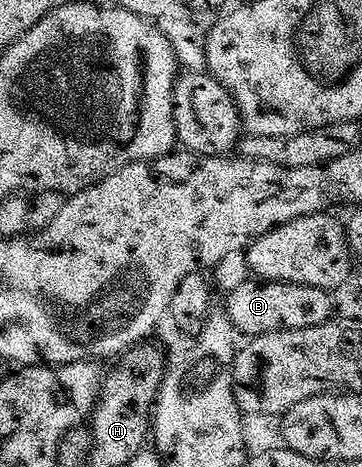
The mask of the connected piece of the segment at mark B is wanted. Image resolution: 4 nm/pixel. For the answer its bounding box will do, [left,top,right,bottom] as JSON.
[223,280,334,337]

